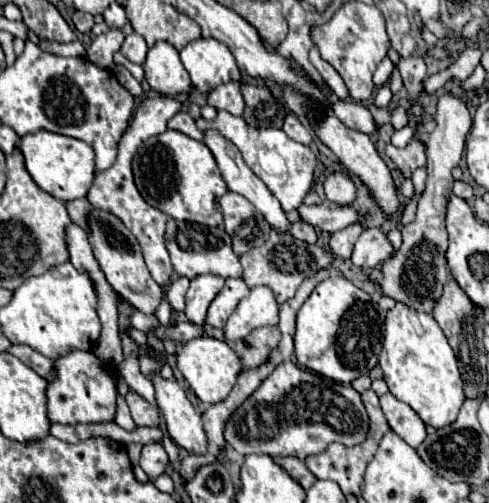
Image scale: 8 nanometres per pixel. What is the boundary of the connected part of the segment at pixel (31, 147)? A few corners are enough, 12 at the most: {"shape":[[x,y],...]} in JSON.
{"shape":[[41,129],[19,139],[33,181],[61,201],[87,195],[95,153]]}

